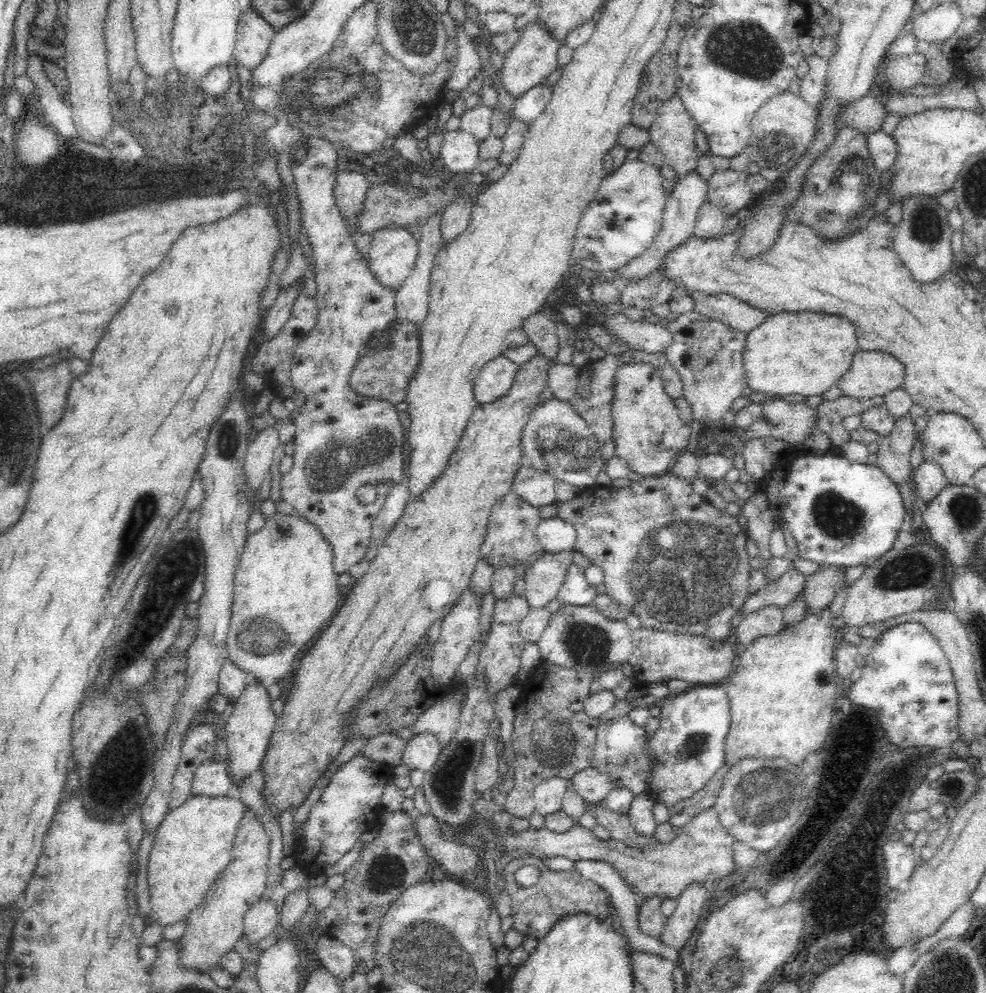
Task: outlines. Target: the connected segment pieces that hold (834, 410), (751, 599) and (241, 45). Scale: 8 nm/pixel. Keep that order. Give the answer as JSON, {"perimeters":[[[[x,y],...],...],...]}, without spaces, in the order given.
{"perimeters":[[[[841,396],[835,401],[824,401],[814,409],[816,426],[810,435],[816,431],[824,432],[830,437],[834,446],[840,446],[850,440],[848,430],[842,425],[842,418],[861,416],[863,412],[859,399],[852,397]]],[[[791,567],[781,578],[768,582],[760,591],[750,594],[737,612],[740,616],[745,617],[751,612],[770,605],[776,605],[782,609],[790,604],[798,594],[802,594],[806,580],[806,577],[798,574]]],[[[246,9],[238,23],[235,54],[237,66],[255,69],[268,53],[275,31],[254,9]]]]}

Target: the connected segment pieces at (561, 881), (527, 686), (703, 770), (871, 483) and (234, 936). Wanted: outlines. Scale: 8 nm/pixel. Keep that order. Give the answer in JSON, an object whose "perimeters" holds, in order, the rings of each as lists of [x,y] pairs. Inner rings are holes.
{"perimeters":[[[[516,857],[512,859],[506,866],[503,873],[505,879],[505,890],[511,898],[511,914],[514,919],[513,927],[522,934],[531,934],[536,938],[542,938],[544,934],[548,934],[548,930],[554,926],[556,920],[560,920],[564,914],[572,914],[572,912],[587,912],[592,916],[600,918],[598,914],[598,904],[608,906],[610,897],[604,889],[594,882],[584,879],[578,872],[576,867],[570,870],[552,871],[545,867],[541,859],[524,859]],[[524,863],[530,863],[540,871],[538,882],[531,887],[523,887],[516,882],[516,871],[522,868]]],[[[540,662],[529,674],[526,681],[517,681],[520,688],[520,699],[514,708],[511,734],[511,743],[515,752],[514,787],[506,794],[506,803],[503,804],[512,817],[530,818],[530,814],[535,811],[534,790],[543,780],[550,777],[569,780],[578,770],[584,770],[584,768],[591,766],[595,755],[599,719],[588,717],[584,712],[583,704],[591,694],[591,682],[594,677],[594,673],[587,673],[580,669]]],[[[699,685],[680,693],[672,700],[665,698],[660,718],[660,727],[649,738],[649,754],[657,760],[651,770],[650,795],[666,806],[688,799],[701,790],[725,763],[725,742],[731,725],[730,705],[726,687],[723,685]]],[[[788,445],[788,448],[785,448],[783,452],[778,454],[778,458],[772,470],[766,472],[763,478],[755,481],[755,483],[756,493],[761,492],[766,496],[769,510],[772,510],[775,529],[782,530],[783,532],[788,530],[792,534],[792,537],[798,544],[798,557],[804,558],[804,560],[816,562],[826,567],[859,568],[860,566],[864,566],[869,558],[880,558],[895,546],[894,542],[905,515],[904,504],[900,496],[900,490],[896,487],[896,483],[892,483],[890,478],[886,476],[886,473],[876,465],[868,465],[867,463],[860,464],[859,462],[849,461],[842,456],[831,456],[830,454],[818,456],[817,454],[810,454],[810,451],[805,445],[800,446],[800,448]]],[[[246,805],[236,836],[228,866],[208,889],[202,902],[184,918],[187,927],[178,940],[178,954],[183,968],[208,973],[210,968],[219,964],[220,956],[232,950],[236,940],[242,936],[243,920],[248,908],[267,893],[270,837],[259,817]]]]}

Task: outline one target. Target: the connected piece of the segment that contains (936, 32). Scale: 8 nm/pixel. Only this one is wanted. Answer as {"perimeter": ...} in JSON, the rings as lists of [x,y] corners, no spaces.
{"perimeter":[[[957,2],[938,5],[926,12],[914,14],[913,34],[917,40],[942,43],[956,34],[963,18]]]}

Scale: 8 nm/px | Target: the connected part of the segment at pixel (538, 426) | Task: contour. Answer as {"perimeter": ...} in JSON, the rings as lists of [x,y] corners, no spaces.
{"perimeter":[[[554,398],[535,406],[521,438],[523,455],[532,462],[532,467],[550,474],[557,481],[579,488],[596,485],[596,476],[600,474],[605,462],[600,454],[602,444],[569,402]]]}

